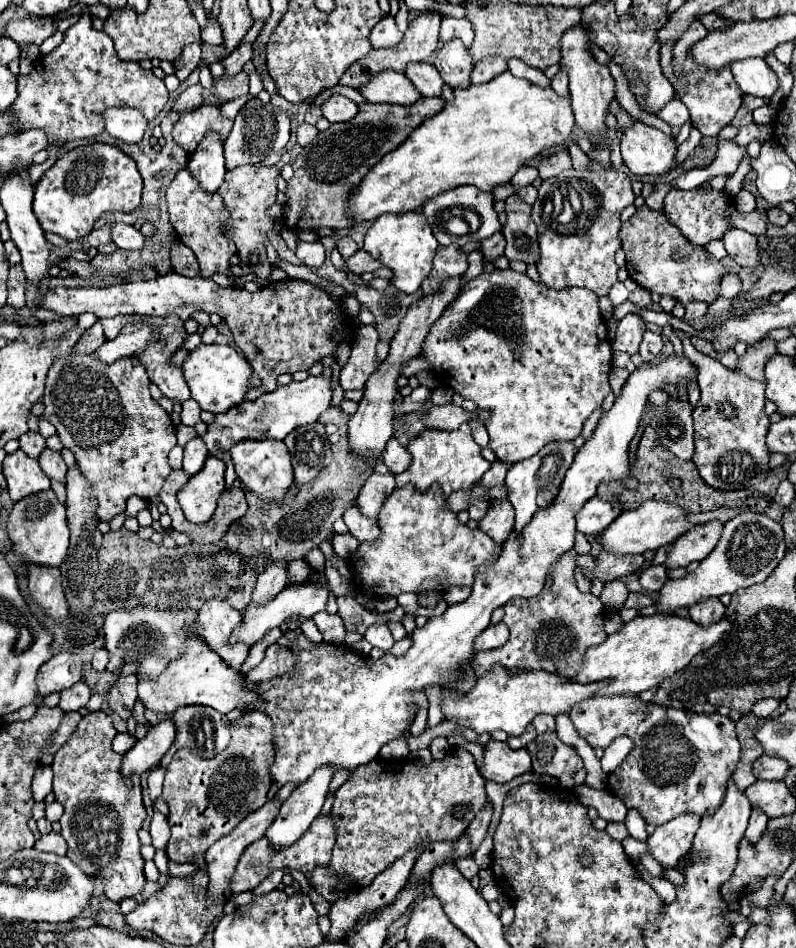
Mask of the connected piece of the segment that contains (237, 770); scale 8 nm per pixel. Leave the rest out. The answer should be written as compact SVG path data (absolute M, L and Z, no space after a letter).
M254 710L254 712L244 714L234 724L230 746L226 750L222 750L220 754L216 754L214 758L200 758L186 748L180 748L174 754L172 762L168 764L168 772L164 778L164 792L162 792L162 796L170 808L168 824L170 824L172 836L170 836L170 842L166 846L166 854L172 862L178 862L178 864L192 862L194 856L204 854L216 840L220 840L230 830L234 830L236 824L242 822L244 816L258 810L266 802L268 790L272 786L270 766L274 762L274 740L272 740L274 728L272 726L274 724L272 724L268 714Z

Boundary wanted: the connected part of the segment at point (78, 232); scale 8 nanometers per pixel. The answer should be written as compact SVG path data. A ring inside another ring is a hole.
M92 142L66 152L42 174L34 192L34 214L44 232L80 240L92 232L102 212L134 212L140 206L140 194L142 176L136 162L118 146Z

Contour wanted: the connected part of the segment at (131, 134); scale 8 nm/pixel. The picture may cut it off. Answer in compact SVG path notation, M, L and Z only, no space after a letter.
M108 108L104 112L106 132L110 132L114 138L118 138L122 142L138 144L144 136L146 126L148 126L148 120L140 110L134 110L134 108Z

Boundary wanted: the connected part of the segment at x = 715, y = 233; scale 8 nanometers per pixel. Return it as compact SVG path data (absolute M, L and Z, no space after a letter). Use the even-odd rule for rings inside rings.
M696 188L696 190L672 190L664 198L664 214L666 218L682 230L682 234L696 246L704 246L712 240L720 240L728 230L732 230L730 214L736 210L734 200L724 192L712 188Z

